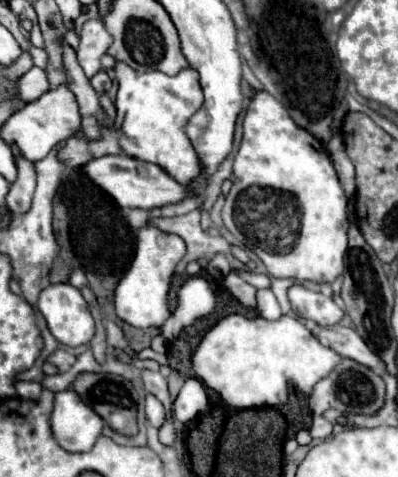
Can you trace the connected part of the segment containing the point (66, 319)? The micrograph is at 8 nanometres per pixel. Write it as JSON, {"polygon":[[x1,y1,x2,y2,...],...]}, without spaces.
{"polygon":[[71,284,47,286,37,308,47,320,51,334,65,346,89,344,95,334,93,316,81,292]]}

